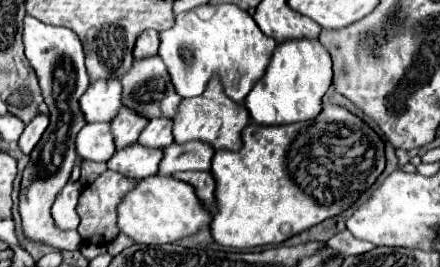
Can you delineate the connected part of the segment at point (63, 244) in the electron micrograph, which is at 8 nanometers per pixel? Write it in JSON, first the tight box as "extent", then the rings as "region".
{"extent":[20,16,88,250],"region":[[[32,16],[24,18],[24,46],[26,46],[26,58],[30,66],[34,68],[42,96],[46,106],[50,108],[50,124],[40,138],[40,144],[32,150],[30,162],[22,176],[22,190],[20,190],[20,216],[24,234],[36,242],[54,246],[58,250],[78,250],[82,238],[78,234],[68,234],[64,230],[58,230],[54,226],[54,220],[50,216],[50,206],[56,198],[56,194],[64,188],[64,184],[70,180],[70,172],[76,162],[76,132],[86,124],[84,114],[80,112],[80,96],[88,88],[88,74],[84,68],[84,52],[80,38],[60,26],[44,24]]]}

